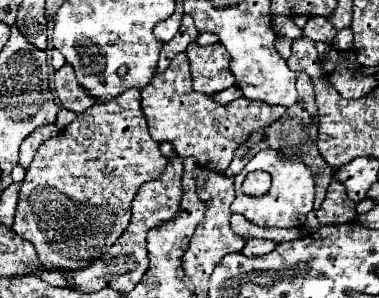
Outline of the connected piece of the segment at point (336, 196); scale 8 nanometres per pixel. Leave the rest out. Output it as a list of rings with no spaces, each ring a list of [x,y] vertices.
[[[337,178],[331,180],[331,186],[327,190],[327,196],[319,210],[313,210],[307,214],[307,228],[315,232],[323,224],[345,224],[353,222],[357,216],[355,202],[347,198],[347,190],[343,184],[337,182]]]

